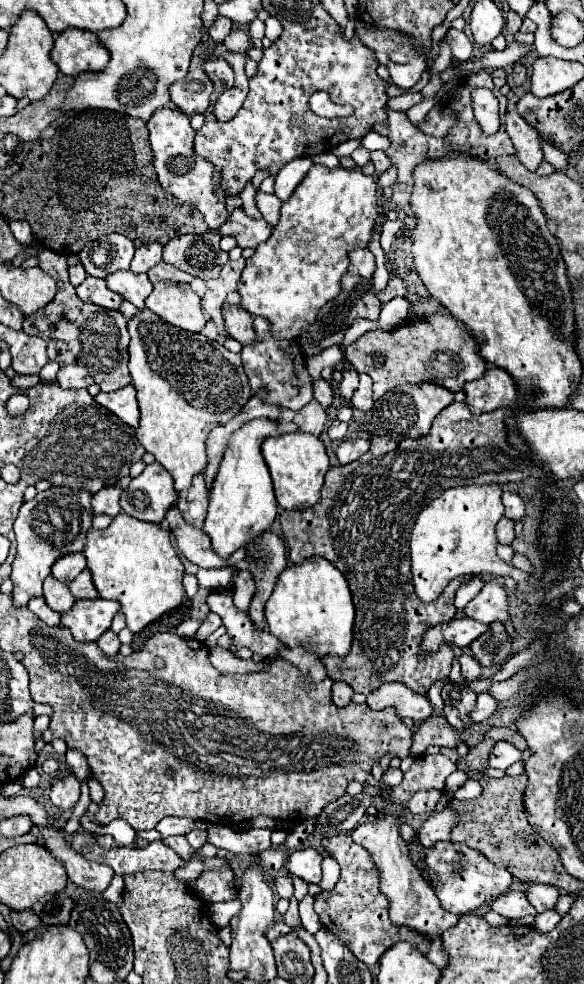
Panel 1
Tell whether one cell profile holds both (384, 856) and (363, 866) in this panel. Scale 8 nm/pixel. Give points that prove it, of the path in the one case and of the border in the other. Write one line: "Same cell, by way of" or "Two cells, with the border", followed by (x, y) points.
Two cells, with the border (350, 833), (357, 844), (360, 844), (371, 853), (377, 865), (380, 874), (380, 889), (389, 899), (389, 916), (393, 924), (416, 930)

